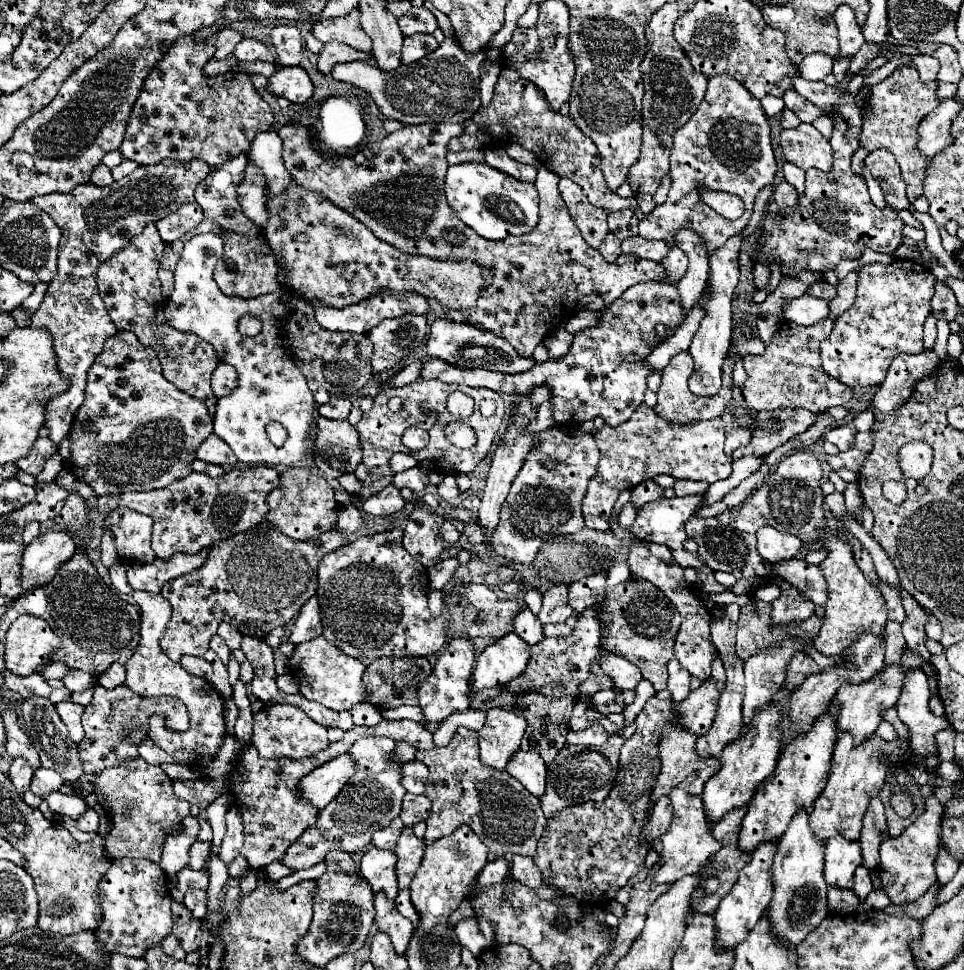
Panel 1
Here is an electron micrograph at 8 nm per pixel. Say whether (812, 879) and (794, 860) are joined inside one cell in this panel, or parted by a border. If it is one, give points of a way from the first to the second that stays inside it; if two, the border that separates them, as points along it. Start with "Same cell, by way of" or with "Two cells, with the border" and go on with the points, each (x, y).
Same cell, by way of (811, 867)

